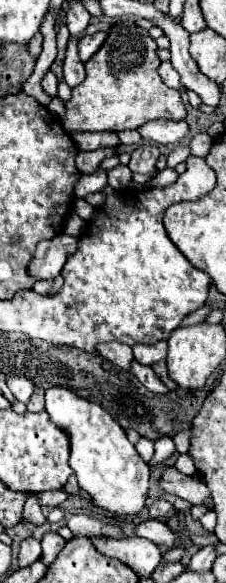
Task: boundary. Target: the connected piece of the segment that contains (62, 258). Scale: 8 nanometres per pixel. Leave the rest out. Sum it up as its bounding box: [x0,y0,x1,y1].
[31,235,79,279]

